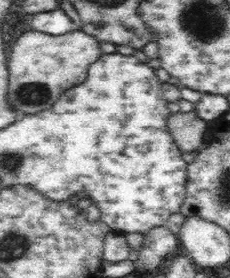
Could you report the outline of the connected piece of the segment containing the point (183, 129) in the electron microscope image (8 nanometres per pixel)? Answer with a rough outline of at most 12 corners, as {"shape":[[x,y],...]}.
{"shape":[[195,111],[167,122],[181,152],[201,148],[207,121]]}

